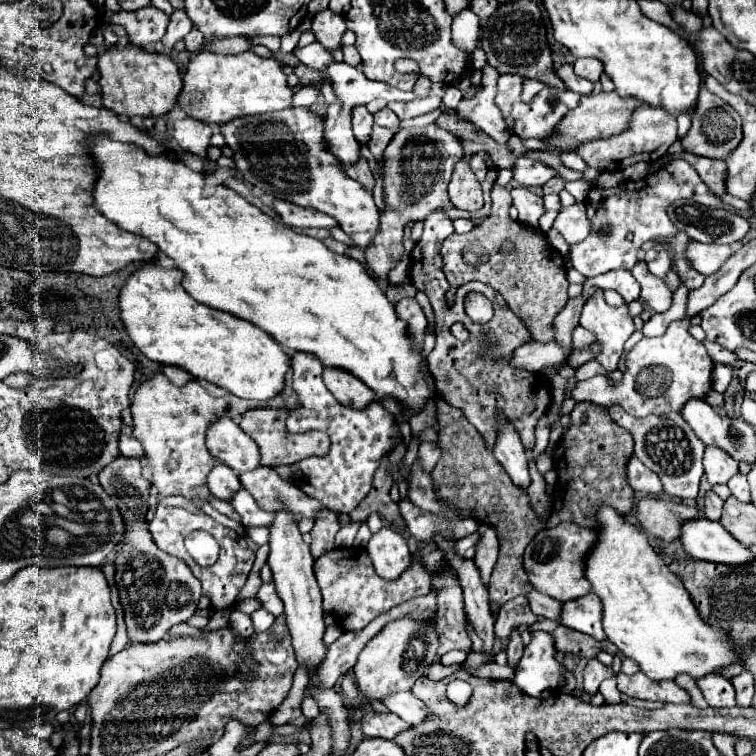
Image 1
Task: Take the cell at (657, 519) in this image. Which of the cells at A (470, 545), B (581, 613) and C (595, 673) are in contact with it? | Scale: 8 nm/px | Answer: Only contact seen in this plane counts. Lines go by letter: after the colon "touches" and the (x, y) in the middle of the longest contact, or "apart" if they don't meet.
A: apart
B: apart
C: apart

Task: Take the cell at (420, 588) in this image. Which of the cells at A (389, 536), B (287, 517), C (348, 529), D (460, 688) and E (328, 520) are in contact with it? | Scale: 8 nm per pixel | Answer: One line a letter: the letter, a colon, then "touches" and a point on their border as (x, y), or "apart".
A: touches (378, 573)
B: touches (317, 584)
C: touches (344, 547)
D: apart
E: touches (324, 551)

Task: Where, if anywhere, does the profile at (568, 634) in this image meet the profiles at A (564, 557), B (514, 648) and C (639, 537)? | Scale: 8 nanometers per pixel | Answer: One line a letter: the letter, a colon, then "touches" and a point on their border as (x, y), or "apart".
A: apart
B: apart
C: touches (614, 644)

